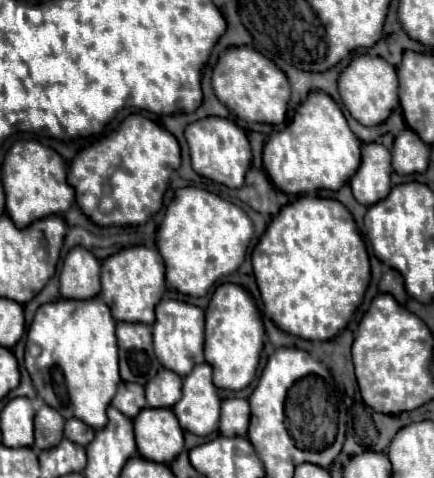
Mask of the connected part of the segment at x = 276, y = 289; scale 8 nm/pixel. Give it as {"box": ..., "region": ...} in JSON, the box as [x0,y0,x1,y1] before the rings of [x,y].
{"box":[252,197,370,341],"region":[[[298,197],[270,221],[252,251],[264,313],[286,333],[326,341],[336,337],[360,305],[370,283],[366,245],[350,211],[336,199]]]}

